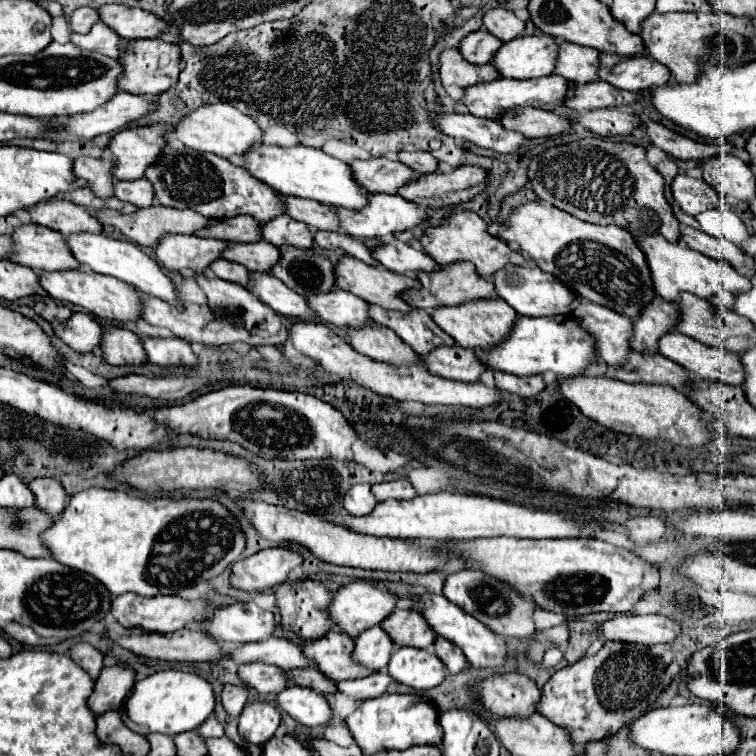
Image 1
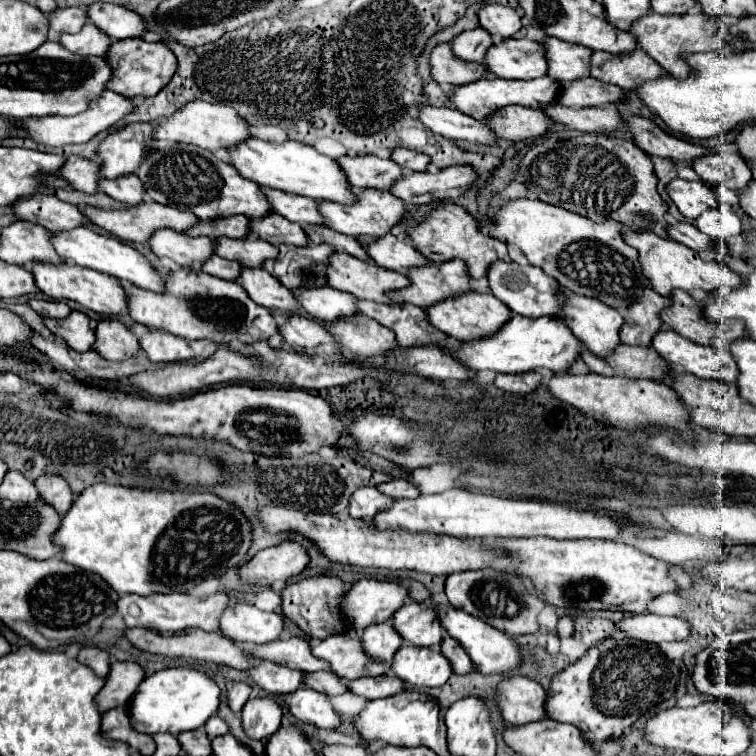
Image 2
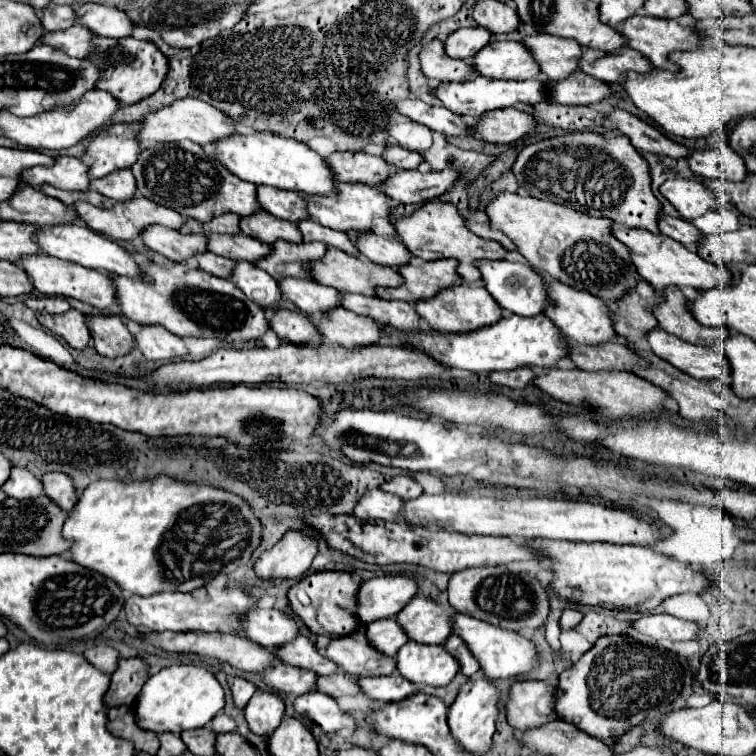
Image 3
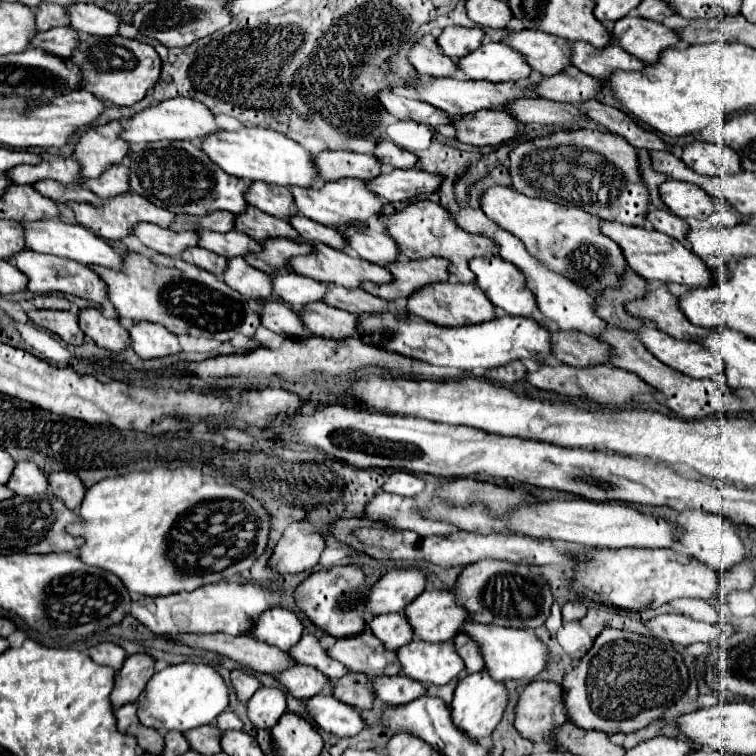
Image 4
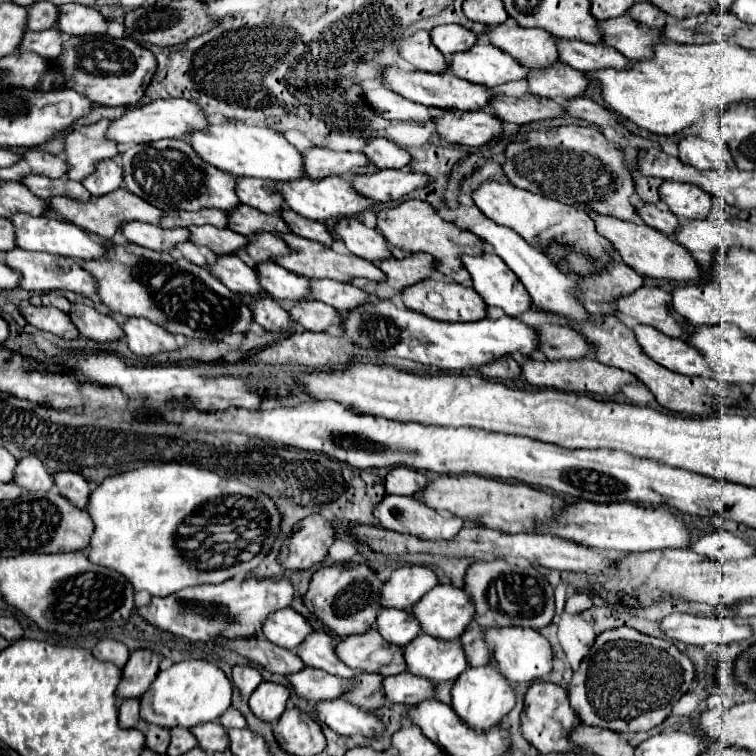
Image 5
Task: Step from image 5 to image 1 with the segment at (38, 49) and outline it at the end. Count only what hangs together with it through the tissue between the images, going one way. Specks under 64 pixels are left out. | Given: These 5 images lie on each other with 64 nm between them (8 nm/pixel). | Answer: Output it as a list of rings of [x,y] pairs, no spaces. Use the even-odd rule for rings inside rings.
[[[96,22],[88,34],[72,34],[70,42],[82,50],[94,50],[94,52],[100,52],[104,56],[116,58],[118,44],[122,42],[122,38],[118,38],[116,32],[112,32],[102,22]]]

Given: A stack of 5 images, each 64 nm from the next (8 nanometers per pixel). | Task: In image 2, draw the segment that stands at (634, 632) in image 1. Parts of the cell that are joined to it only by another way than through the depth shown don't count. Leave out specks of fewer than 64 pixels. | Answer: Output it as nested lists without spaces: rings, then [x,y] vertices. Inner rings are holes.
[[[638,614],[628,616],[618,624],[620,632],[628,638],[660,644],[662,640],[684,640],[690,634],[690,624],[684,618],[672,616],[658,616],[658,614]]]

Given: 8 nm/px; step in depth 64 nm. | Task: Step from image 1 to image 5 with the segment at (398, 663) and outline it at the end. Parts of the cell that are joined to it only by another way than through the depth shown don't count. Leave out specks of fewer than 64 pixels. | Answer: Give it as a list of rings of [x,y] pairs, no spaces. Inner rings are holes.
[[[420,634],[406,644],[404,660],[408,672],[432,682],[456,680],[468,668],[468,658],[460,640],[442,640],[430,634]]]

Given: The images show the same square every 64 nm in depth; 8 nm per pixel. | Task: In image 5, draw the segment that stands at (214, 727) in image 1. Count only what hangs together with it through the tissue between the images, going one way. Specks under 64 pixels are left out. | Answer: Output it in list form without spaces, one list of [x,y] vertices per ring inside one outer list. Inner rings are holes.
[[[228,708],[228,712],[220,716],[220,722],[224,724],[224,728],[244,728],[246,726],[246,718],[236,708]]]

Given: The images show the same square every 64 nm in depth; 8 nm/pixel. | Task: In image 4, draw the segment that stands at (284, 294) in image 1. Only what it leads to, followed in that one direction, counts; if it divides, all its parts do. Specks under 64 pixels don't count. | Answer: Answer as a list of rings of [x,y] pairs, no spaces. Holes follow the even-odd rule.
[[[236,256],[228,260],[228,266],[222,274],[222,280],[234,288],[236,292],[244,294],[252,300],[268,300],[272,298],[272,286],[270,276],[266,272],[260,272],[244,262],[244,258]]]

